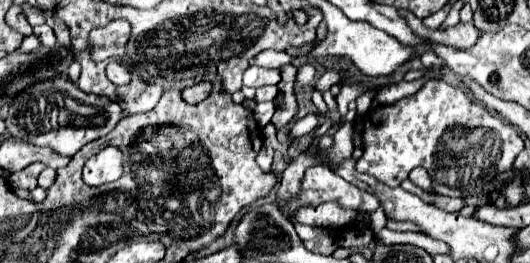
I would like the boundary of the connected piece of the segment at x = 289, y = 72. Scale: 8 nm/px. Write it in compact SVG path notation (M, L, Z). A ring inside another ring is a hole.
M286 64L282 68L282 86L280 86L280 98L274 100L276 112L272 118L272 124L276 130L286 126L296 114L298 114L298 100L294 96L294 80L296 80L296 68L292 64Z

